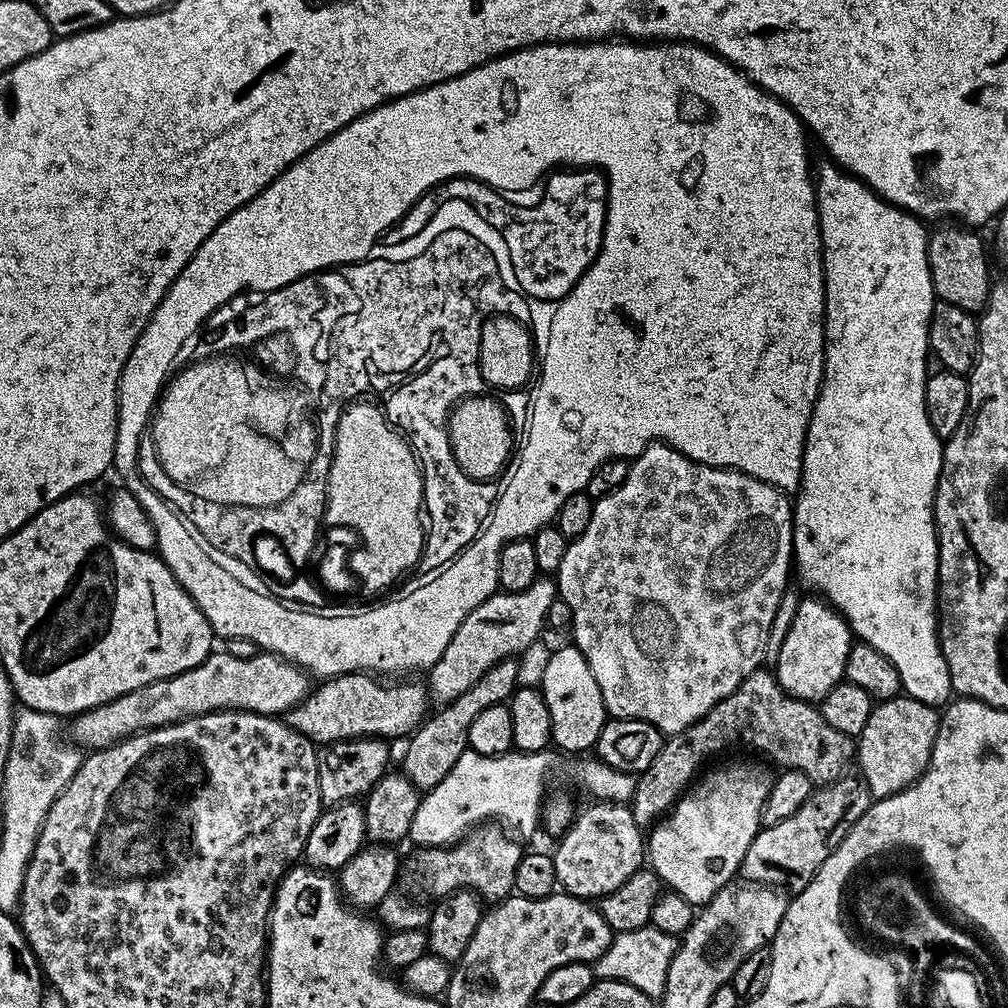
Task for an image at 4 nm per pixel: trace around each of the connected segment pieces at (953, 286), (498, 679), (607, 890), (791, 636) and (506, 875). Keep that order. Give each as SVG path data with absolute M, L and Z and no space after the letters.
M956 222L933 228L936 229L928 232L928 269L933 293L954 306L962 306L962 310L967 312L983 312L994 280L991 278L991 270L988 269L988 252L976 233L979 231Z
M509 658L490 666L466 694L458 694L454 702L437 707L425 719L424 723L407 737L404 748L404 765L402 771L404 777L414 786L419 788L421 793L432 791L450 770L454 770L454 762L462 758L462 754L469 751L468 735L470 734L470 725L474 723L474 718L486 710L486 706L498 706L512 698L513 692L518 687L518 659Z
M592 802L589 808L575 813L572 825L559 837L556 852L551 853L554 862L556 883L570 896L579 896L589 902L610 894L630 878L642 867L646 860L646 836L634 822L634 814L628 804L614 804L611 802Z
M820 598L801 599L789 633L778 651L775 678L789 696L809 702L824 700L826 694L844 680L846 654L850 654L853 643L852 629L831 604Z
M485 822L471 829L449 847L417 847L416 853L406 860L406 876L408 872L409 882L428 896L439 898L469 888L481 901L499 902L513 895L514 874L518 870L518 862L525 854L525 849L520 848L521 841L515 835L508 836L507 831L509 829L499 823Z

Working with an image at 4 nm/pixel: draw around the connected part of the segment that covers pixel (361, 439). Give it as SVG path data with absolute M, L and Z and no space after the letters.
M364 402L349 403L345 407L348 409L341 414L340 421L336 424L330 449L332 461L329 462L326 473L328 503L324 506L323 523L327 527L352 524L352 528L360 528L360 532L364 532L364 544L368 544L368 548L364 548L364 552L356 556L356 572L364 576L364 584L368 584L368 588L379 588L383 594L401 577L411 573L419 565L420 557L424 554L424 477L411 444L389 424L383 411L372 404L360 403Z

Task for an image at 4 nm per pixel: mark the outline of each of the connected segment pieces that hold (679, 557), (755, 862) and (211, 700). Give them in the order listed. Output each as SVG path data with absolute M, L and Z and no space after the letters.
M663 442L649 444L639 456L635 457L635 459L629 463L626 482L622 482L622 486L615 488L609 496L604 496L593 503L592 513L590 514L590 526L586 526L586 530L582 530L582 534L578 539L569 543L566 554L562 558L562 566L558 573L558 596L562 604L564 600L565 606L572 611L572 636L576 639L573 640L574 647L578 650L582 650L582 654L590 666L590 670L594 674L594 682L598 682L598 690L602 690L604 706L609 717L619 718L621 720L645 720L665 734L681 732L682 730L686 730L686 726L690 726L695 720L703 718L719 700L729 696L751 672L764 664L764 651L766 650L767 639L770 636L771 622L774 620L774 614L776 609L778 609L783 590L790 584L788 572L790 576L790 569L794 564L792 554L793 507L793 501L789 499L785 493L781 492L775 484L767 484L758 478L746 475L745 472L737 472L730 468L715 468L709 464L699 464L683 456L678 449L672 448L669 444Z
M845 774L833 784L817 787L790 818L782 818L782 822L769 828L761 827L754 842L750 842L750 850L746 850L746 858L742 858L739 875L777 890L799 890L812 881L822 862L830 858L846 834L850 834L854 822L874 803L864 780L852 775Z
M216 650L198 666L194 666L182 674L174 674L170 678L155 680L146 686L138 686L138 690L130 690L130 694L122 694L108 704L91 708L88 712L79 713L74 720L76 725L70 728L70 732L75 743L81 749L99 750L109 748L111 744L118 744L128 736L135 736L137 732L149 732L151 728L161 728L167 724L179 724L182 720L188 720L192 716L204 716L208 712L235 710L279 717L294 706L298 706L298 702L302 702L308 697L310 691L308 680L310 681L309 673L299 664L293 664L291 660L277 656L274 652L262 650L254 658L234 658L234 654Z

